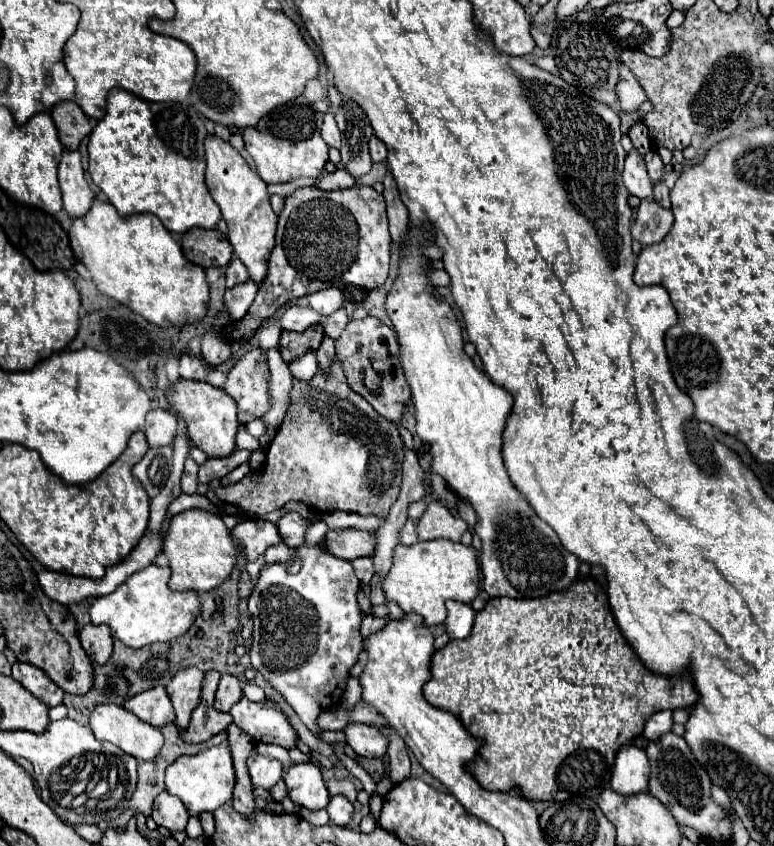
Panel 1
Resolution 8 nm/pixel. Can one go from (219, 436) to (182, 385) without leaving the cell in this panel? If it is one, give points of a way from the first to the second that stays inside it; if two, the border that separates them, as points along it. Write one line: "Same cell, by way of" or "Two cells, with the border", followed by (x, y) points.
Same cell, by way of (202, 407)

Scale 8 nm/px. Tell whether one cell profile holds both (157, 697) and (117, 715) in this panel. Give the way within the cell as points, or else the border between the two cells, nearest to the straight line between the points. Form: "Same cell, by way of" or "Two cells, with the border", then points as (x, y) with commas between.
Two cells, with the border (123, 705), (129, 712), (143, 720), (143, 722), (152, 724), (160, 729)

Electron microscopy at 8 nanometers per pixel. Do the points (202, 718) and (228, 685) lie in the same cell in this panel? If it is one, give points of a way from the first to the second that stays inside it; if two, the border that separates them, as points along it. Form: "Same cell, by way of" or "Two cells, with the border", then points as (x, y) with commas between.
Two cells, with the border (220, 675), (220, 680), (217, 686), (213, 706), (215, 707), (216, 711), (230, 713)

